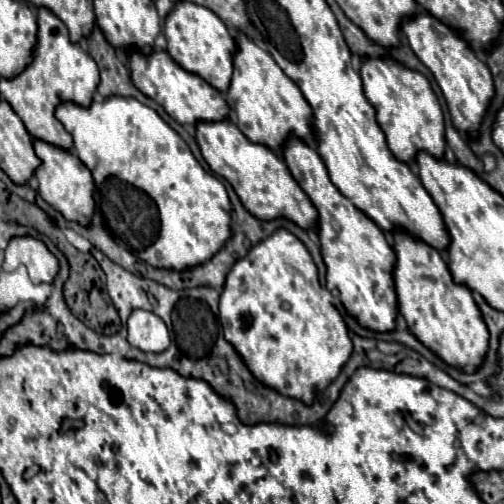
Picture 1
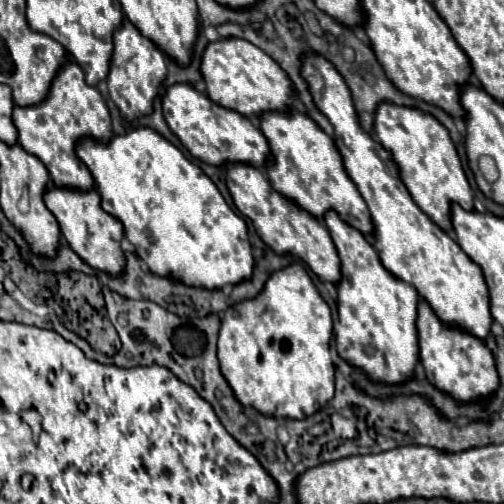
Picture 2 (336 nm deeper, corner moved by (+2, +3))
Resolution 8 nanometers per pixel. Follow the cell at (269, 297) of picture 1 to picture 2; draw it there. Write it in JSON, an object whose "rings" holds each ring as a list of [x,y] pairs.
{"rings":[[[293,262],[287,268],[273,272],[255,298],[247,298],[225,310],[217,346],[221,372],[243,406],[251,406],[265,416],[301,420],[315,414],[333,398],[335,366],[329,352],[331,336],[333,318],[327,302],[317,292],[305,268],[299,262]]]}

